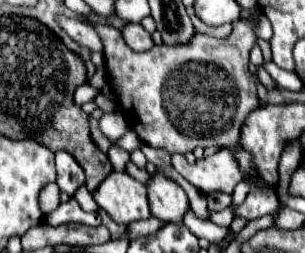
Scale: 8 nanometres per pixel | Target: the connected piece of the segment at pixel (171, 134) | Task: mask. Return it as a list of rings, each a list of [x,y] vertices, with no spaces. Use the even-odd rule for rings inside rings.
[[[80,17],[80,21],[100,35],[104,45],[108,83],[118,93],[116,105],[140,141],[150,147],[162,147],[168,153],[188,153],[196,147],[230,149],[238,161],[244,181],[250,185],[246,201],[236,209],[234,215],[252,221],[278,209],[278,195],[274,193],[274,185],[266,183],[258,175],[250,151],[246,151],[240,143],[240,133],[246,117],[260,107],[256,95],[256,79],[252,73],[248,73],[248,53],[258,39],[256,21],[238,19],[232,25],[234,29],[230,37],[226,39],[214,39],[196,33],[190,43],[178,47],[160,45],[144,53],[130,51],[122,39],[120,29],[92,23],[86,17]],[[212,77],[226,77],[230,79],[230,85],[212,85]],[[258,185],[266,185],[268,191],[262,191]]]

